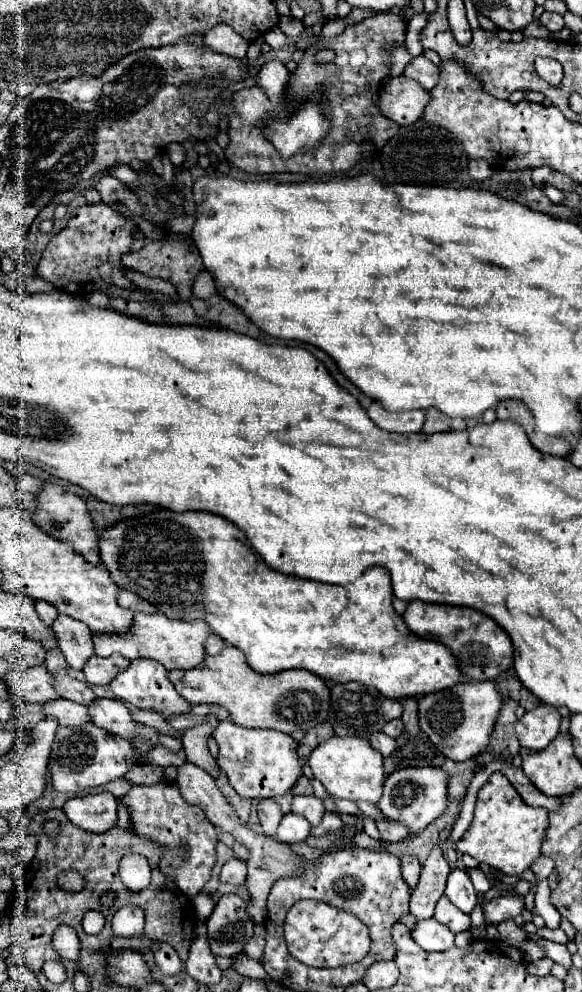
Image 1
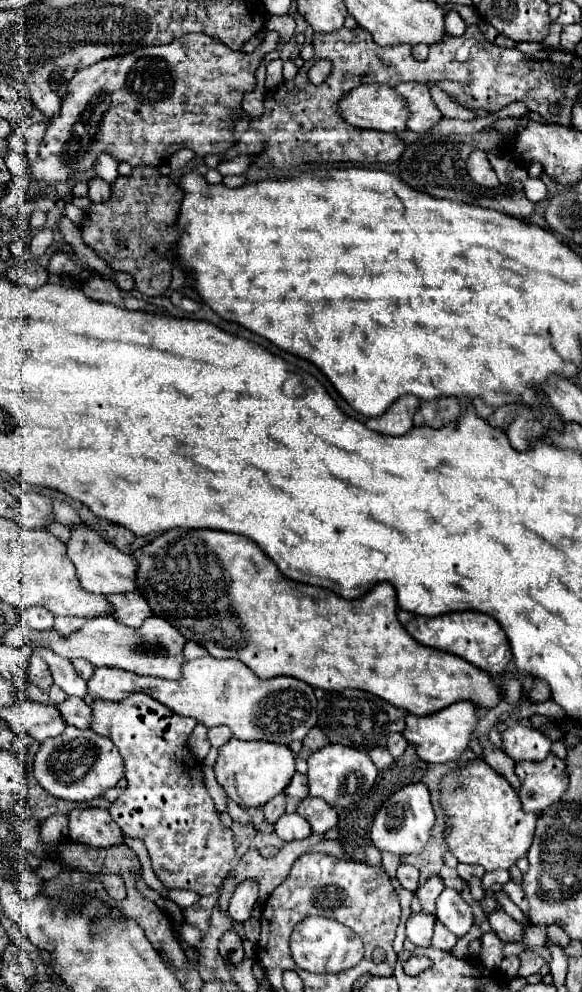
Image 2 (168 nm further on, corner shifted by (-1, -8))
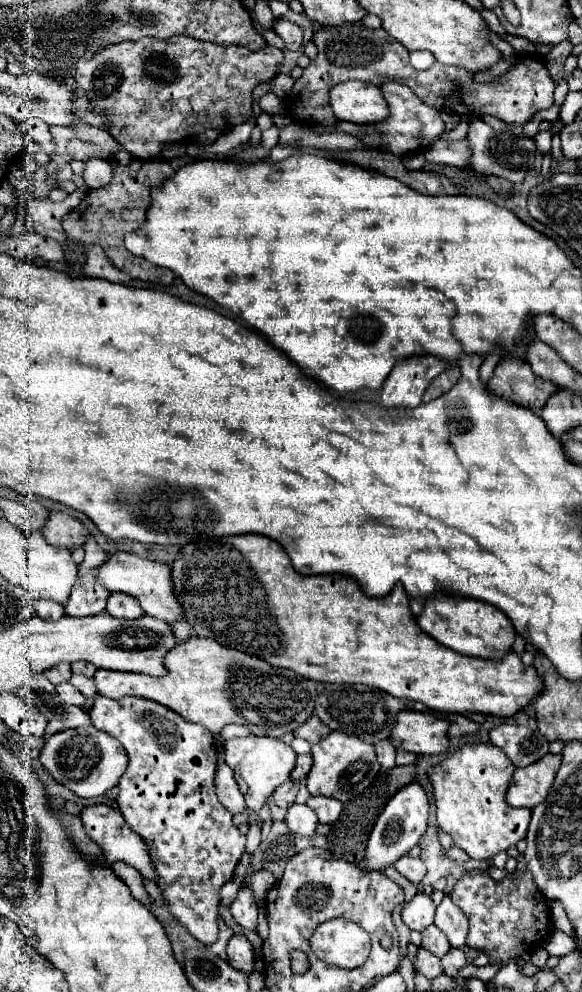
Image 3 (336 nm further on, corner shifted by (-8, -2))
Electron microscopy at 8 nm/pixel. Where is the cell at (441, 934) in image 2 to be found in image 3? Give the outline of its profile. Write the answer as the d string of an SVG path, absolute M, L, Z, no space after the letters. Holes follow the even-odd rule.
M430 926L426 932L422 932L422 944L420 946L438 958L442 958L450 950L448 940L444 940L444 932L440 932L436 926Z

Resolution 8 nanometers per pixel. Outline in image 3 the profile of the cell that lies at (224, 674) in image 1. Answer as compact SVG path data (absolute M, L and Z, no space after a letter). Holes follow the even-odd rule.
M190 636L178 642L164 654L166 676L154 678L134 672L96 670L94 682L100 694L122 700L126 696L140 696L154 700L188 722L202 724L212 734L220 734L226 724L244 724L256 736L280 738L294 732L314 714L316 686L312 680L298 676L292 670L274 668L258 656L222 646L212 638Z

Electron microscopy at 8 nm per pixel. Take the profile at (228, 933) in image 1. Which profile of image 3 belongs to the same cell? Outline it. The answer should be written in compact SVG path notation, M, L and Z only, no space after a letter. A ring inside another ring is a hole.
M234 936L228 942L226 954L228 954L228 964L232 968L244 972L246 976L250 976L254 972L254 950L246 936Z

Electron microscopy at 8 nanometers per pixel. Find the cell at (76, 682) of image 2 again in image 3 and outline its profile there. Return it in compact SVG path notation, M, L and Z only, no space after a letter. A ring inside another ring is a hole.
M72 676L70 678L70 684L72 686L76 686L86 698L92 698L92 696L96 696L98 694L98 688L96 688L96 684L94 684L94 680L92 678L86 678L86 676Z

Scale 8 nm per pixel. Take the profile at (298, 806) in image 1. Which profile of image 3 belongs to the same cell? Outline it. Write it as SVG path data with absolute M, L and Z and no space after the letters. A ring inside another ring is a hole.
M310 796L306 802L318 816L318 820L322 824L332 824L338 820L340 812L342 812L342 804L338 800L326 798L326 796Z

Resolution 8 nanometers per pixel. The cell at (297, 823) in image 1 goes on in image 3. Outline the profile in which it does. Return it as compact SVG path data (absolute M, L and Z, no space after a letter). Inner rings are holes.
M292 804L286 814L286 824L294 834L312 836L318 826L318 818L316 818L316 812L306 804Z

